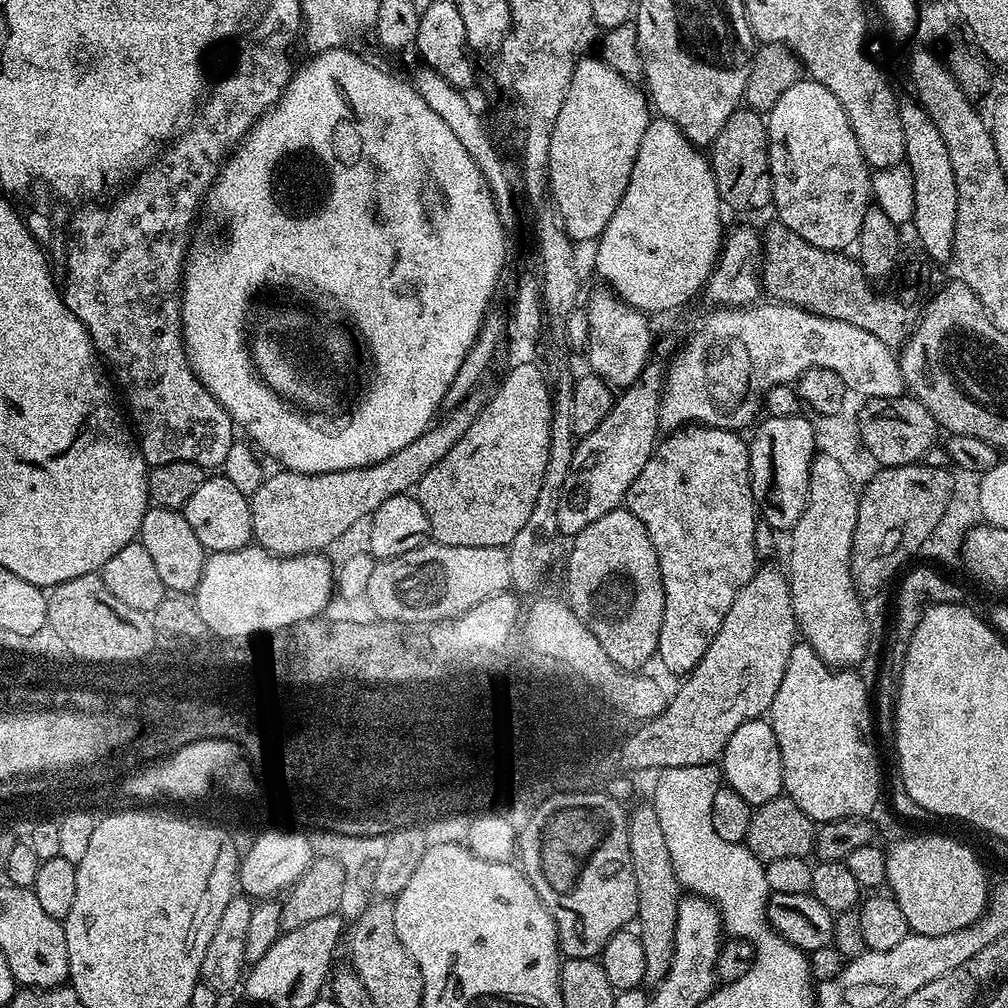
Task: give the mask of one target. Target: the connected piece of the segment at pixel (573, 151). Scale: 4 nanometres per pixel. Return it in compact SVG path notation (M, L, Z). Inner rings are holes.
M592 56L576 61L570 90L554 122L548 163L551 203L560 207L562 229L580 244L604 232L622 194L626 194L638 146L642 146L642 134L646 134L650 119L647 95L605 60Z

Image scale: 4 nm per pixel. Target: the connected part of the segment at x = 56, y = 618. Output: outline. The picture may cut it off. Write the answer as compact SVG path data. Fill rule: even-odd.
M87 572L84 576L70 578L61 584L55 584L47 593L48 620L51 629L72 649L72 658L87 657L89 660L128 659L133 656L145 656L149 653L152 637L156 635L151 615L147 611L139 612L125 597L115 596L106 586L103 575Z

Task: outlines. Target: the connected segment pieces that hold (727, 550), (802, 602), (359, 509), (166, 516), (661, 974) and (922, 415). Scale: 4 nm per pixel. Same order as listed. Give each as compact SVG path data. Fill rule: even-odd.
M685 426L669 431L665 436L668 437L665 440L663 437L657 443L656 451L652 453L650 462L646 462L642 474L638 474L638 478L634 478L630 490L624 495L624 504L628 511L634 514L634 518L638 518L638 522L642 522L642 526L646 526L646 534L650 534L650 542L658 554L660 577L664 583L664 617L662 618L662 626L660 627L658 660L661 660L672 672L688 674L695 668L699 660L703 658L703 655L706 654L706 650L710 646L711 640L718 634L723 618L727 611L730 610L735 596L750 582L751 576L758 569L754 546L754 526L758 519L758 509L756 507L756 499L752 497L752 479L750 478L750 470L748 469L749 441L745 437L743 440L740 437L743 435L739 431L730 428Z
M823 454L812 461L808 505L790 529L792 553L787 571L798 632L833 670L860 666L872 640L861 593L851 576L851 546L859 512L858 484L835 458Z
M469 398L458 408L451 409L448 417L441 424L433 423L417 440L410 442L402 450L398 450L390 458L386 458L377 464L366 464L362 468L351 468L350 470L338 470L326 474L302 474L301 472L290 472L287 470L276 470L276 473L269 475L258 486L258 490L251 493L250 503L252 506L252 534L255 543L272 552L276 556L304 556L307 552L319 553L324 550L327 544L332 544L347 528L352 528L360 519L371 517L382 502L391 496L408 494L420 483L420 479L470 430L470 426L476 420L478 404L475 399Z
M148 507L140 523L138 543L144 547L146 554L150 554L150 562L154 562L154 570L158 570L160 584L168 587L169 593L188 594L195 589L204 569L206 553L194 530L190 530L190 522L186 522L183 511Z
M645 804L631 813L629 840L635 888L638 890L636 933L642 942L646 959L644 984L653 988L666 976L673 958L674 926L677 924L677 908L680 905L682 885L674 870L673 860L666 847L665 835L662 834L662 828L657 822L655 809L651 805Z
M911 395L895 396L894 398L865 399L858 415L860 443L877 465L900 467L903 464L915 464L923 461L938 433L936 420L922 406L919 400Z

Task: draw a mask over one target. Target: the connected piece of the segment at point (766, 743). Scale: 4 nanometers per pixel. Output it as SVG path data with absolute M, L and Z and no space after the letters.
M767 719L745 720L734 730L723 750L722 776L727 787L742 794L742 798L746 798L746 802L753 806L765 804L781 795L784 786L782 758L774 730Z

